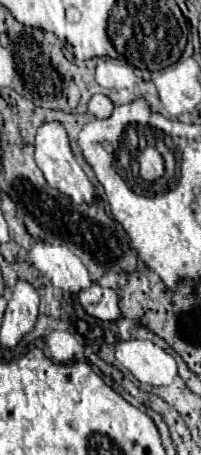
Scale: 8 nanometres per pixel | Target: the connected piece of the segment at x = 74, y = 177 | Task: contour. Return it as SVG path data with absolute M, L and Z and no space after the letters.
M46 122L38 128L36 134L36 164L42 170L48 186L60 190L62 194L66 194L68 198L72 198L74 204L90 204L94 198L94 186L88 180L88 176L84 174L82 166L76 162L72 150L70 150L70 142L66 136L66 130L60 122Z

